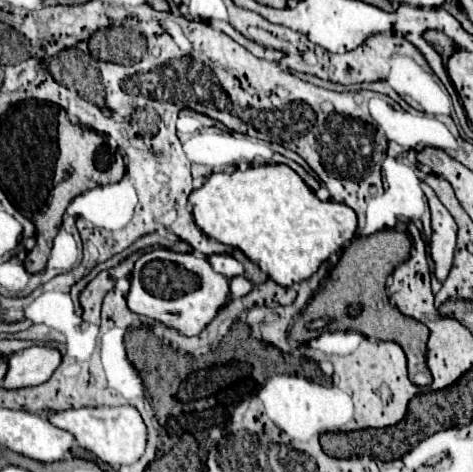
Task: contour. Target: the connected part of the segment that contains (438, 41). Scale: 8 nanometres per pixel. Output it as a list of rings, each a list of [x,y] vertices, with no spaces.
[[[427,30],[425,38],[441,54],[441,58],[447,62],[449,56],[451,56],[451,52],[453,52],[453,42],[443,32],[439,32],[439,30]]]

